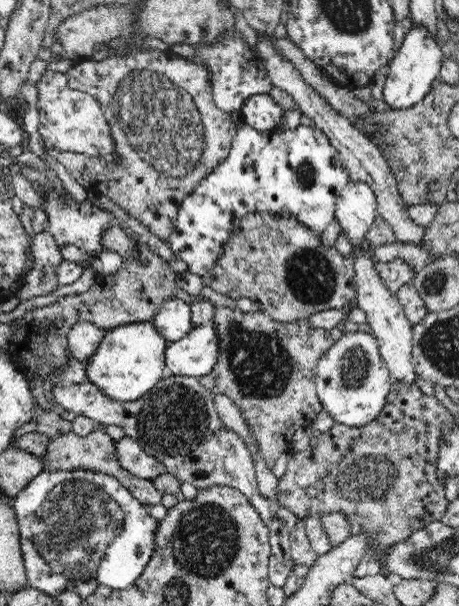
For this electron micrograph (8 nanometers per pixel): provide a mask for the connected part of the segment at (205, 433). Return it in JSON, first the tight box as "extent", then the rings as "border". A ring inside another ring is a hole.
{"extent":[48,374,300,588],"border":[[[166,374],[145,395],[127,403],[108,399],[90,381],[78,384],[60,379],[52,385],[48,397],[60,411],[74,412],[76,416],[86,416],[103,425],[120,427],[126,437],[134,439],[146,454],[164,465],[166,473],[174,475],[181,482],[191,482],[198,489],[226,484],[246,495],[269,532],[271,556],[268,580],[278,588],[286,586],[296,568],[290,532],[300,518],[282,507],[278,500],[274,501],[259,492],[250,451],[238,437],[238,433],[224,426],[212,401],[214,393],[202,386],[198,378]]]}

